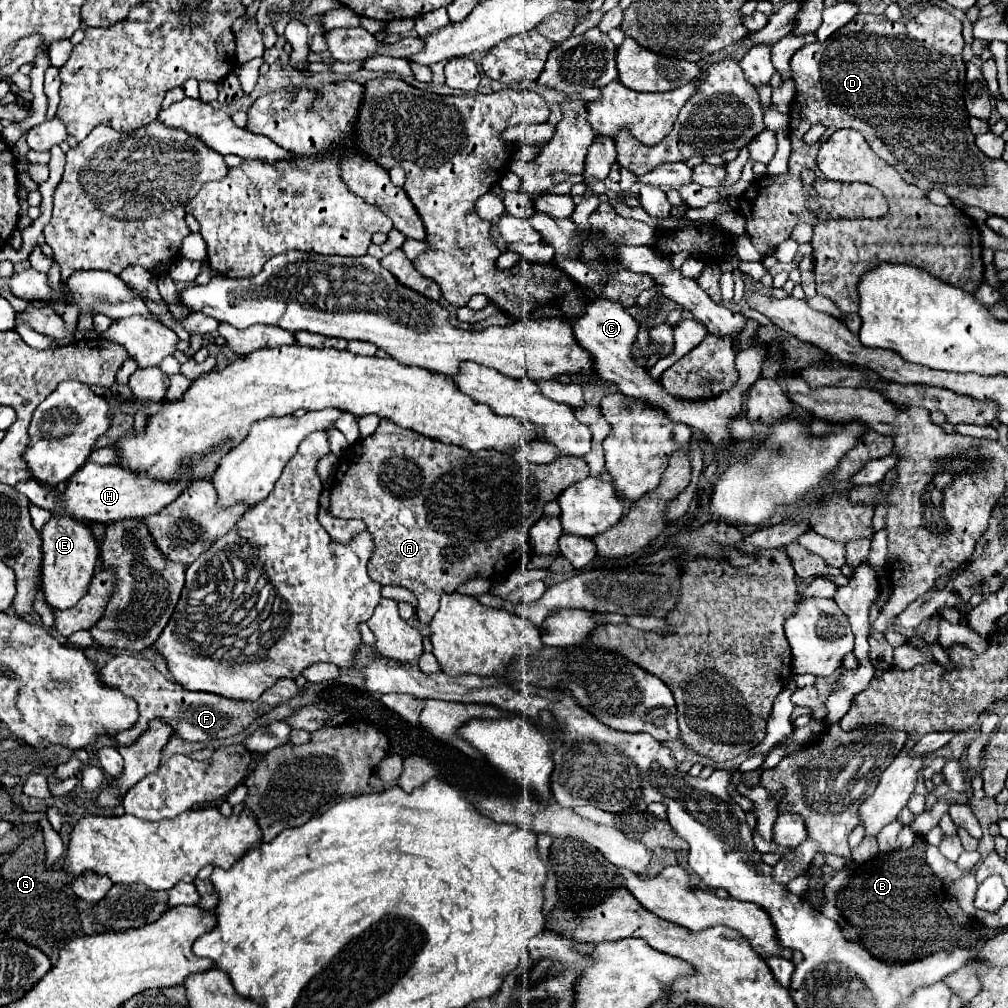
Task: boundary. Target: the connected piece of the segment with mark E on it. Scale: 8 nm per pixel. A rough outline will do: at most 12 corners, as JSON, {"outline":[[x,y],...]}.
{"outline":[[53,514],[41,530],[43,592],[55,610],[89,590],[97,542]]}

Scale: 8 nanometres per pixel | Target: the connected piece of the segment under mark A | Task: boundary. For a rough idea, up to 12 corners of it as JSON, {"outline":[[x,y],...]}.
{"outline":[[381,420],[339,458],[331,516],[429,624],[589,466],[469,452]]}

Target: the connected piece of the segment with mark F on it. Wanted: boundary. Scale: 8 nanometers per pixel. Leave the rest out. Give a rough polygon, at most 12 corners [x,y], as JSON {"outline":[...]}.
{"outline":[[113,656],[101,682],[139,706],[131,746],[155,718],[187,742],[223,740],[301,694],[279,680],[261,702],[191,692],[147,658]]}

